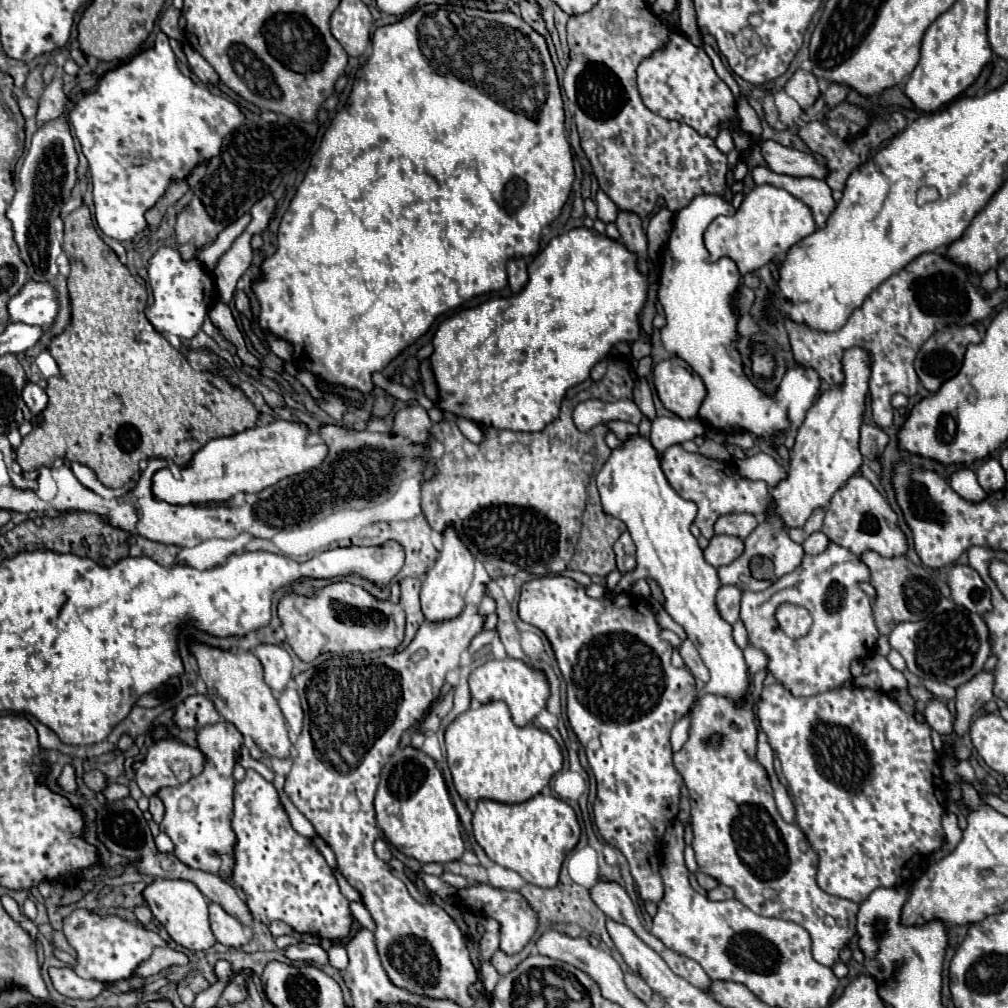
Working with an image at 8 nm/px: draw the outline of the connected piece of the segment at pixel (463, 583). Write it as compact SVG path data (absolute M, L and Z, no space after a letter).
M446 526L446 530L442 532L442 550L434 562L434 566L428 570L428 580L422 584L422 592L420 592L420 600L422 600L422 612L426 616L426 620L432 622L440 622L440 620L448 620L454 618L462 612L464 608L464 596L470 588L472 582L472 574L474 574L474 556L470 554L470 550L466 550L466 544L460 540L458 532L454 530L454 526Z

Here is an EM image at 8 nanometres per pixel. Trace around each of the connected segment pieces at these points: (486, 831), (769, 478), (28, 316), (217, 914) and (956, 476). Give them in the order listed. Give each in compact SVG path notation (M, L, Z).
M536 794L520 804L478 800L472 826L476 842L484 848L490 860L516 870L528 884L542 888L554 888L558 884L560 866L566 854L578 844L581 833L572 806L546 794Z
M756 454L746 460L736 460L736 470L738 470L738 474L742 474L742 478L762 480L770 488L774 488L778 482L782 482L782 478L786 478L786 468L780 466L768 454Z
M28 278L22 290L10 298L8 312L14 322L50 328L58 314L58 292L50 282Z
M210 902L210 924L216 940L230 948L242 948L246 942L250 942L250 932L242 922L232 918L222 906Z
M960 468L956 472L952 472L950 476L950 486L966 500L970 502L980 502L986 498L986 492L980 488L978 480L976 480L976 472L970 468Z

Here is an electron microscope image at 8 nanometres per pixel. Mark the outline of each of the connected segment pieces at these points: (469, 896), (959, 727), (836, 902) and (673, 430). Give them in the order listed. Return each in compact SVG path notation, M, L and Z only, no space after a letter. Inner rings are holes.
M472 884L470 888L458 890L458 902L472 910L474 914L494 918L500 924L500 950L506 952L508 956L518 954L530 942L538 928L538 914L530 908L528 900L520 892L504 892L488 884Z
M980 672L970 682L966 682L966 686L956 688L956 710L958 710L958 716L954 720L956 734L968 732L972 716L982 710L984 702L994 698L992 688L994 688L992 672Z
M704 694L694 700L690 708L690 730L686 744L674 752L674 768L682 774L684 784L690 794L690 806L692 806L692 848L696 854L698 870L716 878L720 884L734 890L734 898L748 906L752 912L760 916L776 916L782 920L790 920L800 924L808 934L812 936L812 954L814 960L824 966L834 966L840 958L840 950L850 942L850 938L856 934L856 912L858 904L830 896L816 884L816 872L818 872L818 854L810 848L808 840L800 832L798 826L788 824L778 808L774 808L774 796L772 786L768 780L768 774L764 766L756 760L756 726L754 716L750 708L752 698L748 698L744 708L736 708L730 700L714 694ZM732 724L738 724L740 730L734 730ZM712 734L722 734L724 740L718 748L708 744L708 738ZM766 890L772 890L770 894L764 894Z
M660 416L652 422L652 434L650 434L650 442L656 448L658 456L662 458L664 450L672 444L682 444L686 440L694 440L696 436L706 436L706 428L702 422L696 420L682 420L678 416L674 418L666 418Z

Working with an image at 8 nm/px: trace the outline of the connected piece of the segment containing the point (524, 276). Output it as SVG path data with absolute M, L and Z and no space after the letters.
M510 260L508 262L508 284L510 290L516 294L526 286L528 282L528 272L526 272L526 262L524 260Z

